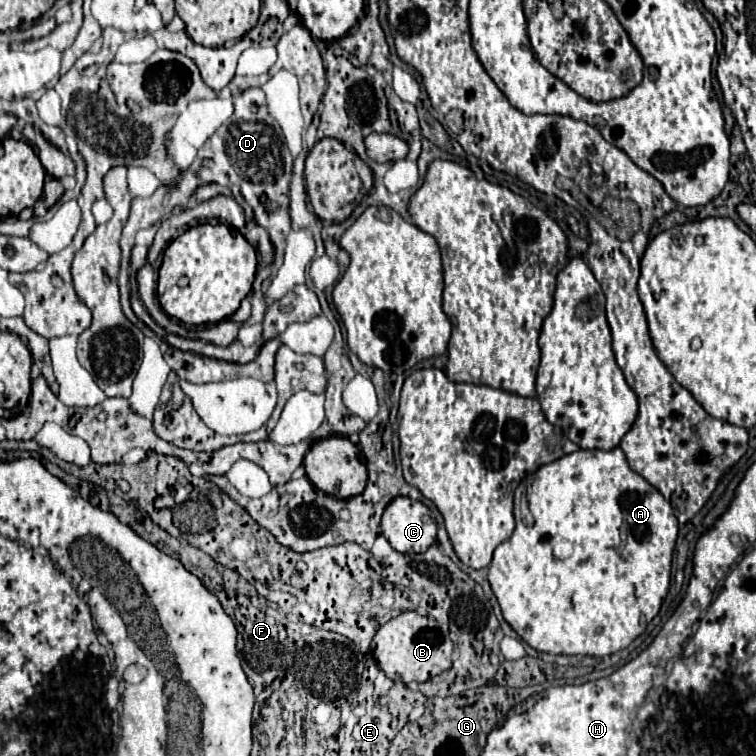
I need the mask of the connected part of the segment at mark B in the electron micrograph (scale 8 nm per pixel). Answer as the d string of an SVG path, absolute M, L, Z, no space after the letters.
M403 611L395 619L387 621L379 627L373 637L373 657L379 669L391 679L399 683L425 683L431 677L451 669L451 651L453 641L449 633L443 633L439 627L431 627L431 621L415 611Z

